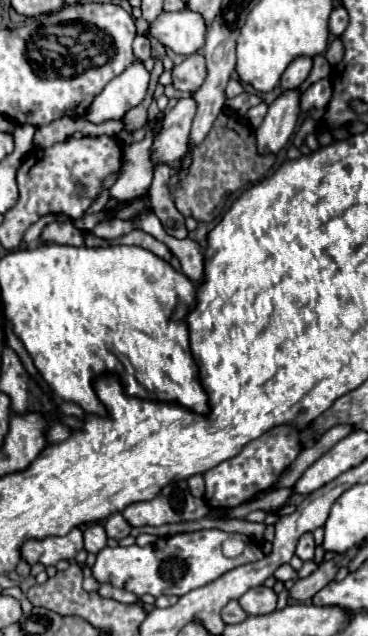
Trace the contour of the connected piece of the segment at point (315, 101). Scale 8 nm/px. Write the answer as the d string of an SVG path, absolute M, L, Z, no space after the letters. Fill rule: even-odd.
M320 79L318 83L310 85L302 93L302 97L300 97L300 111L308 113L314 107L322 109L322 107L328 105L330 97L332 97L332 83L330 83L330 79Z

